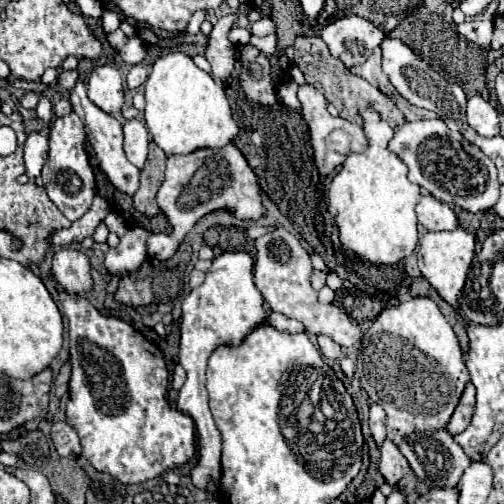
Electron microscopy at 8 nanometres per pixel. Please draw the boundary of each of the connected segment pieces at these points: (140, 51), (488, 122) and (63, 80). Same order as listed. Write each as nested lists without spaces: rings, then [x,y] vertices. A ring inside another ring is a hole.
[[[135,36],[135,38],[129,38],[129,42],[123,46],[123,50],[121,50],[121,58],[123,58],[123,62],[127,62],[127,64],[139,64],[143,58],[145,58],[145,42],[139,38],[139,36]]]
[[[475,94],[467,100],[467,122],[479,136],[497,136],[499,134],[499,118],[497,110],[481,98],[481,94]]]
[[[76,69],[65,71],[60,75],[55,87],[64,97],[68,98],[71,92],[71,88],[73,88],[75,85],[78,76],[79,75]]]

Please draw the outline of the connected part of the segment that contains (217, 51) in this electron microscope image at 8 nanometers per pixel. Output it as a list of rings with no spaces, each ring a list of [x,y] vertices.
[[[229,14],[219,18],[219,22],[213,26],[213,32],[209,34],[209,44],[205,48],[205,58],[211,64],[211,76],[215,80],[227,80],[233,72],[235,64],[235,46],[229,40],[229,30],[233,28],[233,22],[237,16]]]

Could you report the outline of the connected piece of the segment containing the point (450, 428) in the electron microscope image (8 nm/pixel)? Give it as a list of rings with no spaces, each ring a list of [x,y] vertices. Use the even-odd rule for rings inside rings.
[[[469,382],[465,386],[465,392],[461,394],[461,400],[459,400],[459,404],[457,404],[457,408],[455,408],[449,424],[447,424],[447,432],[453,434],[453,436],[459,434],[459,432],[463,432],[469,426],[469,422],[471,422],[473,408],[475,408],[475,388]]]

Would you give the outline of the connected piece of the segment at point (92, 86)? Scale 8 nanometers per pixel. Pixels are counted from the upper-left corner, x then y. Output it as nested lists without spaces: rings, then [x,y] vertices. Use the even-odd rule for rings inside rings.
[[[97,66],[87,80],[89,100],[99,106],[103,112],[117,114],[123,108],[125,86],[123,76],[115,66]]]

